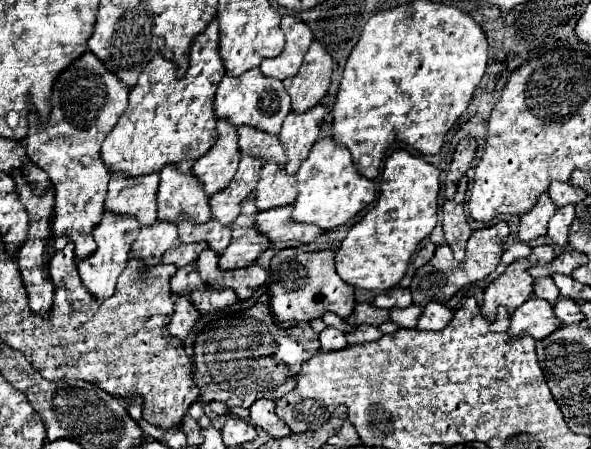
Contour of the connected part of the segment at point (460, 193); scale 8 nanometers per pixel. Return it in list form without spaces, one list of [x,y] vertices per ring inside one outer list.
[[[461,178],[457,184],[457,194],[453,200],[445,200],[443,204],[443,232],[445,240],[451,246],[455,260],[465,258],[465,244],[471,236],[471,226],[463,210],[465,202],[465,190],[467,190],[467,178]]]

